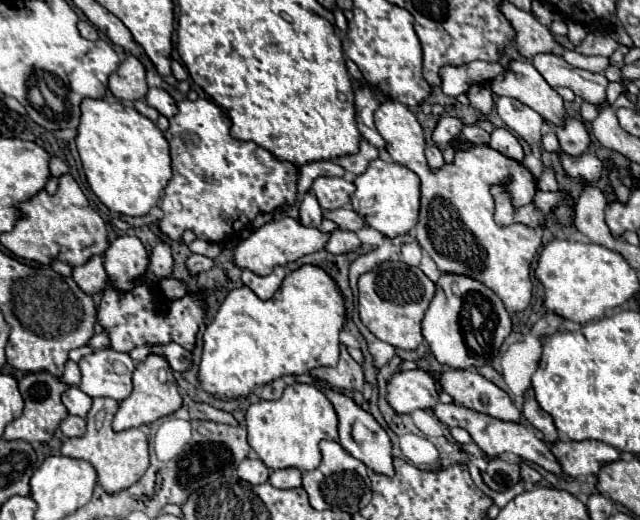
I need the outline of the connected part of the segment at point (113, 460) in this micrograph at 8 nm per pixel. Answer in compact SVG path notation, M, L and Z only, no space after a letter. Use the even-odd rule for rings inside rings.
M95 398L93 406L87 414L87 432L83 438L69 438L63 442L61 446L61 454L67 458L79 458L79 460L87 460L95 472L97 472L97 484L107 492L107 494L115 494L121 490L127 490L129 486L133 486L147 470L149 466L149 444L147 444L147 436L139 430L139 428L131 428L131 430L123 430L123 432L113 432L111 428L111 418L117 412L117 402L111 398ZM99 410L105 410L105 422L101 426L101 430L95 428L95 414Z

